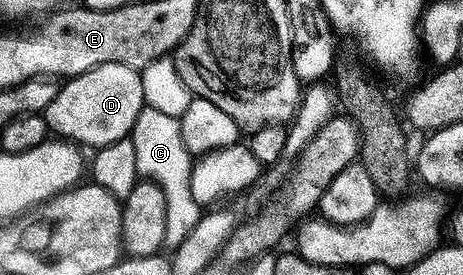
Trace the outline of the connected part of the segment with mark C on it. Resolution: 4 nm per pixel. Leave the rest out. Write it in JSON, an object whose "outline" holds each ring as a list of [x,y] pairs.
{"outline":[[[145,107],[130,136],[136,148],[139,175],[143,179],[158,183],[165,192],[167,202],[165,245],[176,250],[197,228],[202,217],[202,207],[196,204],[195,197],[192,196],[191,172],[194,158],[184,144],[182,123],[179,119]]]}

